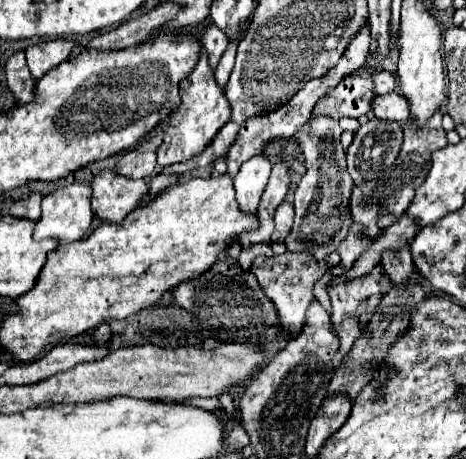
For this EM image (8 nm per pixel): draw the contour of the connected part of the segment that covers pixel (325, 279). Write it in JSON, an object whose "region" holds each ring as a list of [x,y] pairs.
{"region":[[[326,272],[322,278],[315,284],[313,294],[315,298],[319,301],[321,306],[326,310],[326,312],[332,315],[332,306],[330,297],[326,291],[326,284],[332,279],[332,275]]]}

